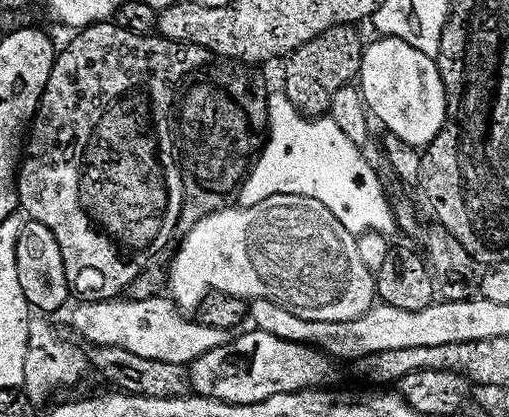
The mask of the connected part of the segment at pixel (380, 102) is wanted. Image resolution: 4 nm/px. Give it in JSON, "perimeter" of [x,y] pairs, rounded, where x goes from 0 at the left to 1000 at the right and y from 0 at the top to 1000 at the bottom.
{"perimeter":[[[743,86],[715,110],[705,211],[727,273],[800,343],[833,353],[874,302],[874,221],[859,149],[782,89]]]}

